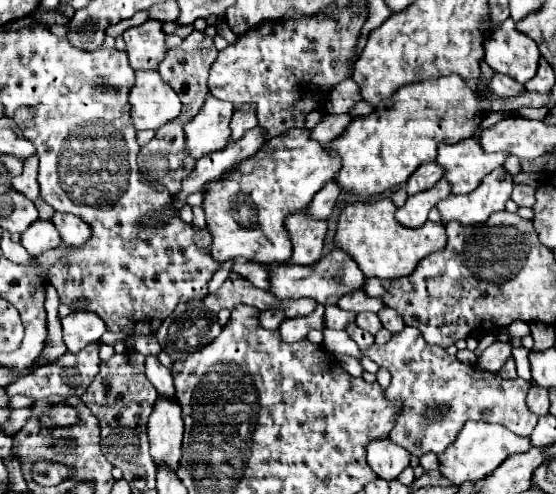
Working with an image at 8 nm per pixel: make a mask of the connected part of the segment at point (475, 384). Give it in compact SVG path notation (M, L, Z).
M404 327L384 345L364 349L364 355L390 371L392 381L388 389L384 389L384 397L388 401L402 401L390 439L416 457L422 457L428 451L444 451L456 439L462 423L470 419L504 425L522 437L530 437L538 423L538 417L526 407L526 391L530 387L528 381L520 377L510 381L496 373L492 373L492 381L486 381L480 377L484 373L478 367L474 369L472 365L460 363L442 347L428 345L414 327Z

